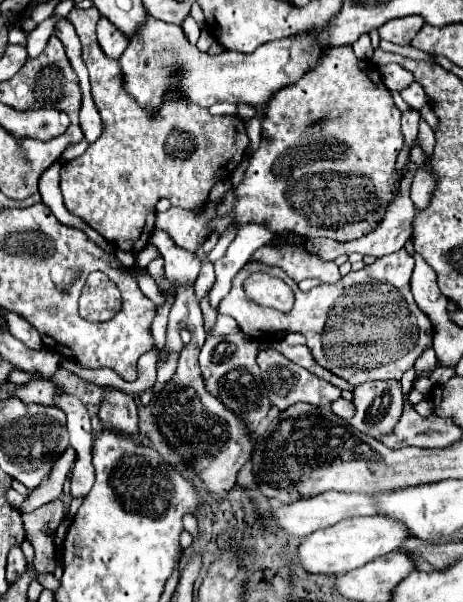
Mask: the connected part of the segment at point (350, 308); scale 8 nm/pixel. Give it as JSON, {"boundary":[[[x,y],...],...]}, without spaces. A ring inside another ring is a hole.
{"boundary":[[[402,249],[376,259],[372,265],[366,265],[360,271],[350,271],[338,283],[322,283],[302,293],[298,283],[282,269],[264,263],[246,263],[236,273],[230,293],[222,297],[218,313],[230,315],[242,333],[258,341],[262,341],[266,335],[282,335],[283,339],[288,333],[302,333],[314,361],[352,385],[362,385],[374,379],[400,379],[404,371],[414,365],[420,353],[432,345],[430,319],[418,309],[410,293],[412,269],[414,259],[410,253],[406,253],[406,249]],[[254,271],[280,277],[292,287],[296,293],[296,303],[290,313],[278,313],[276,309],[266,309],[246,299],[242,283]]]}

